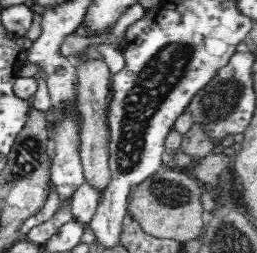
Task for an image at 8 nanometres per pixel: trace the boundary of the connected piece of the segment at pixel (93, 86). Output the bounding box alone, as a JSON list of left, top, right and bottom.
[76,56,111,193]

